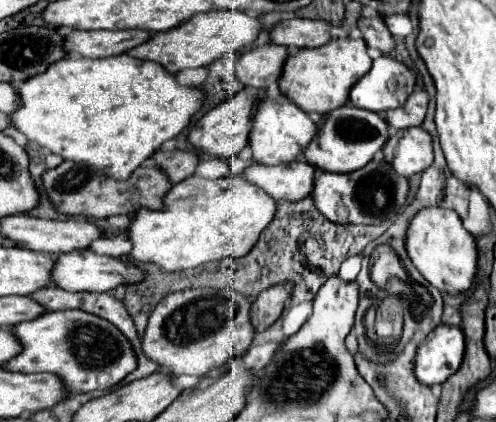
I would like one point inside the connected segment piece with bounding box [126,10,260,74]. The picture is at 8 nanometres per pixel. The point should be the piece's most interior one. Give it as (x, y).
(197, 42)

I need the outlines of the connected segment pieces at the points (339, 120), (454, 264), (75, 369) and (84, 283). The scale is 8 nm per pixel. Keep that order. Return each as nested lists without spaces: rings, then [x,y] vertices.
[[[344,104],[322,116],[316,134],[312,142],[304,148],[302,156],[310,166],[324,172],[354,172],[368,164],[386,140],[388,124],[380,114],[356,108],[352,104]]]
[[[442,206],[422,208],[406,228],[404,246],[418,272],[438,290],[464,292],[472,286],[478,258],[476,244],[474,236],[462,226],[462,220],[456,216],[456,212]]]
[[[84,310],[44,312],[34,320],[14,324],[12,334],[20,342],[22,352],[2,364],[2,368],[8,372],[56,374],[68,394],[110,390],[136,368],[136,356],[124,334],[112,322]]]
[[[88,248],[64,252],[56,256],[54,268],[52,268],[52,282],[68,292],[108,292],[114,290],[120,284],[134,284],[134,280],[142,280],[142,272],[130,264],[124,264],[118,258],[110,256],[98,256],[90,252]]]

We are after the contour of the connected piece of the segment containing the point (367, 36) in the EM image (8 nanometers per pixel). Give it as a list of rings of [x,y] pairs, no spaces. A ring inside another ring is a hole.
[[[360,16],[358,18],[358,30],[362,32],[362,36],[370,48],[376,48],[380,52],[390,52],[394,48],[392,34],[380,16],[374,16],[374,18]]]

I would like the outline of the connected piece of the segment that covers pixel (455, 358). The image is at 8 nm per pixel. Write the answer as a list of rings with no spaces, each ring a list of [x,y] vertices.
[[[436,326],[414,356],[414,376],[426,386],[442,384],[452,376],[464,356],[464,334],[458,326]]]

